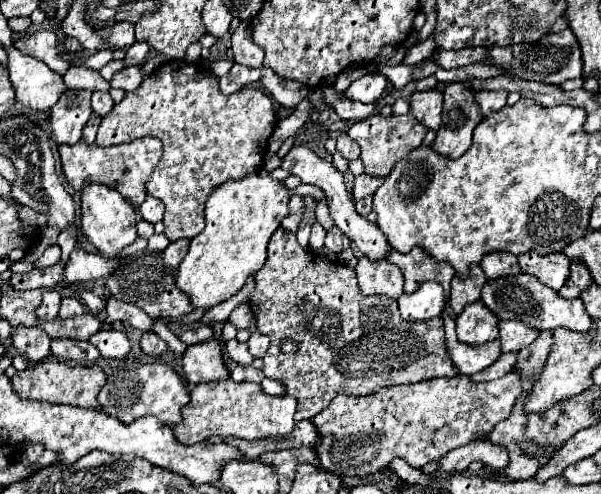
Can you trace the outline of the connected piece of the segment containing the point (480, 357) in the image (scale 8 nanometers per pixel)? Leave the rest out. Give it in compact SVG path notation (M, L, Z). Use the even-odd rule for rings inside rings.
M442 311L440 319L444 321L446 349L450 353L452 363L456 363L458 375L474 375L482 369L490 367L502 355L498 341L488 341L488 343L482 343L482 345L464 345L456 337L454 319L446 311Z

